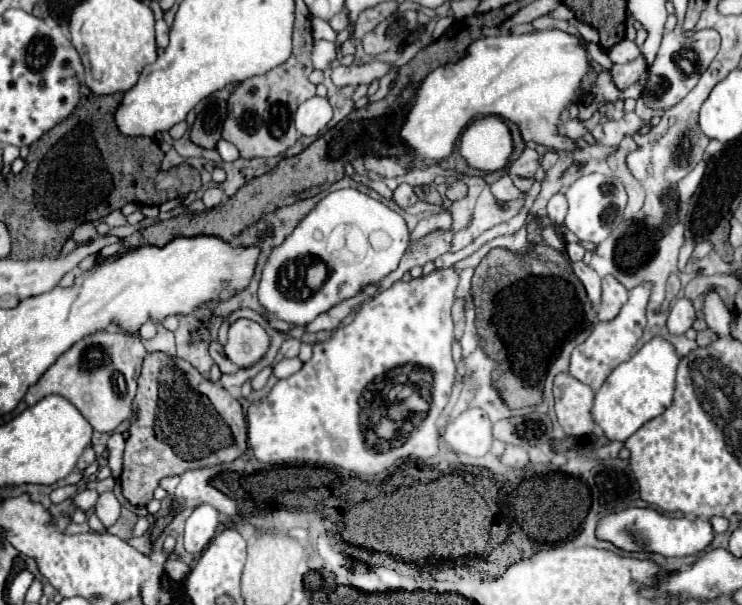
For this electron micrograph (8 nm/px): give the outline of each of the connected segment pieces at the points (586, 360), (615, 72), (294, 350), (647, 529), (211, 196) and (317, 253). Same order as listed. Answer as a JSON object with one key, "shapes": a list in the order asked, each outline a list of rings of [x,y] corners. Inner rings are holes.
{"shapes":[[[[650,284],[636,286],[630,292],[630,298],[624,304],[624,308],[620,310],[620,316],[616,316],[616,320],[612,320],[608,324],[598,322],[596,328],[592,328],[588,340],[584,344],[580,344],[576,348],[576,352],[572,352],[570,374],[576,380],[592,386],[594,390],[600,390],[600,386],[610,376],[610,372],[618,364],[622,364],[624,360],[630,360],[630,352],[632,352],[634,344],[638,342],[638,338],[642,336],[642,330],[646,326],[646,304],[648,304],[648,296],[650,296]]],[[[640,56],[630,64],[612,64],[610,76],[612,76],[612,82],[616,84],[618,90],[626,90],[628,86],[632,86],[642,76],[644,70],[646,70],[646,62]]],[[[286,338],[286,340],[282,342],[280,352],[282,352],[286,358],[294,358],[294,356],[298,356],[298,348],[300,348],[300,340],[296,340],[296,338]]],[[[626,508],[604,516],[596,526],[596,538],[614,544],[624,552],[654,552],[660,556],[690,556],[702,552],[712,542],[712,526],[704,518],[672,518],[656,512],[654,508]]],[[[218,184],[212,186],[212,188],[208,188],[208,190],[204,192],[204,196],[202,196],[206,208],[216,208],[216,204],[222,204],[224,198],[226,198],[226,196],[224,196],[224,190],[222,190]]],[[[356,188],[336,190],[330,192],[324,200],[318,202],[318,206],[294,228],[294,232],[272,250],[268,256],[260,288],[258,288],[258,300],[266,308],[268,314],[274,314],[276,318],[290,322],[290,324],[310,324],[318,314],[330,310],[334,304],[356,296],[364,286],[378,284],[384,276],[388,276],[404,256],[408,248],[408,228],[404,218],[384,206],[382,202],[358,192]],[[340,224],[350,226],[352,230],[366,230],[362,246],[354,246],[348,254],[344,252],[330,252],[328,240],[330,232],[338,228]],[[312,262],[324,262],[328,268],[328,278],[322,282],[318,290],[312,290],[306,286],[306,270]]]]}

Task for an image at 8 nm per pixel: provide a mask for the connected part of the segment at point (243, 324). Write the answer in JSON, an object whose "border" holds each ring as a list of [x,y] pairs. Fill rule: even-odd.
{"border":[[[240,318],[228,330],[228,342],[224,346],[226,356],[240,368],[248,368],[256,364],[268,350],[270,336],[266,330],[254,322]]]}

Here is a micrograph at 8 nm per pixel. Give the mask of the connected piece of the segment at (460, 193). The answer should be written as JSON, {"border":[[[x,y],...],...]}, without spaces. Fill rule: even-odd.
{"border":[[[456,180],[456,182],[452,182],[450,186],[448,186],[448,192],[446,192],[446,196],[454,202],[454,200],[460,200],[460,198],[464,198],[466,196],[466,192],[468,192],[468,188],[466,188],[466,184],[462,182],[462,180]]]}

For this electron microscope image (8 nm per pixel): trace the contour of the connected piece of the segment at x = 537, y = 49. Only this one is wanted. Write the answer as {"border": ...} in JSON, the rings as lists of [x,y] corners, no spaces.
{"border":[[[558,28],[534,30],[526,34],[502,34],[478,38],[468,46],[464,56],[454,64],[444,64],[432,70],[416,88],[412,106],[408,108],[404,122],[400,126],[400,140],[410,148],[410,160],[398,158],[406,168],[422,170],[444,162],[452,150],[454,142],[462,130],[476,118],[482,116],[502,116],[504,120],[514,122],[520,128],[524,142],[534,140],[536,144],[548,146],[552,150],[574,150],[572,142],[566,142],[558,134],[560,114],[580,98],[580,84],[590,72],[590,54],[588,42],[584,38],[572,36]]]}

